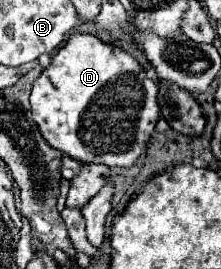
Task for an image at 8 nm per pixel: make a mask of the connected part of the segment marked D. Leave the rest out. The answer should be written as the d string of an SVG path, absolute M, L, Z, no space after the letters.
M73 34L57 50L51 66L35 80L31 110L43 138L47 138L51 146L83 164L105 164L109 168L131 168L147 148L151 134L155 132L155 124L161 118L157 86L147 78L141 64L125 50L105 44L91 34Z

